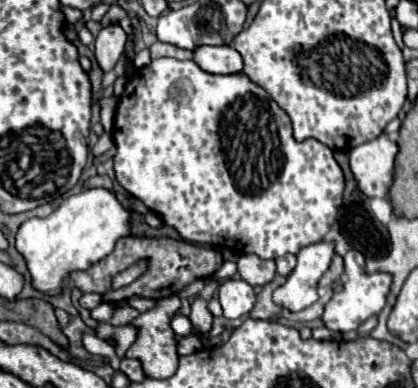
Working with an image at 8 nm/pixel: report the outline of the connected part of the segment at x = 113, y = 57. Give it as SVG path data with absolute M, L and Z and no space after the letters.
M109 24L101 28L99 36L95 38L95 58L105 72L111 70L115 62L121 58L125 50L125 40L127 40L127 34L119 24Z

